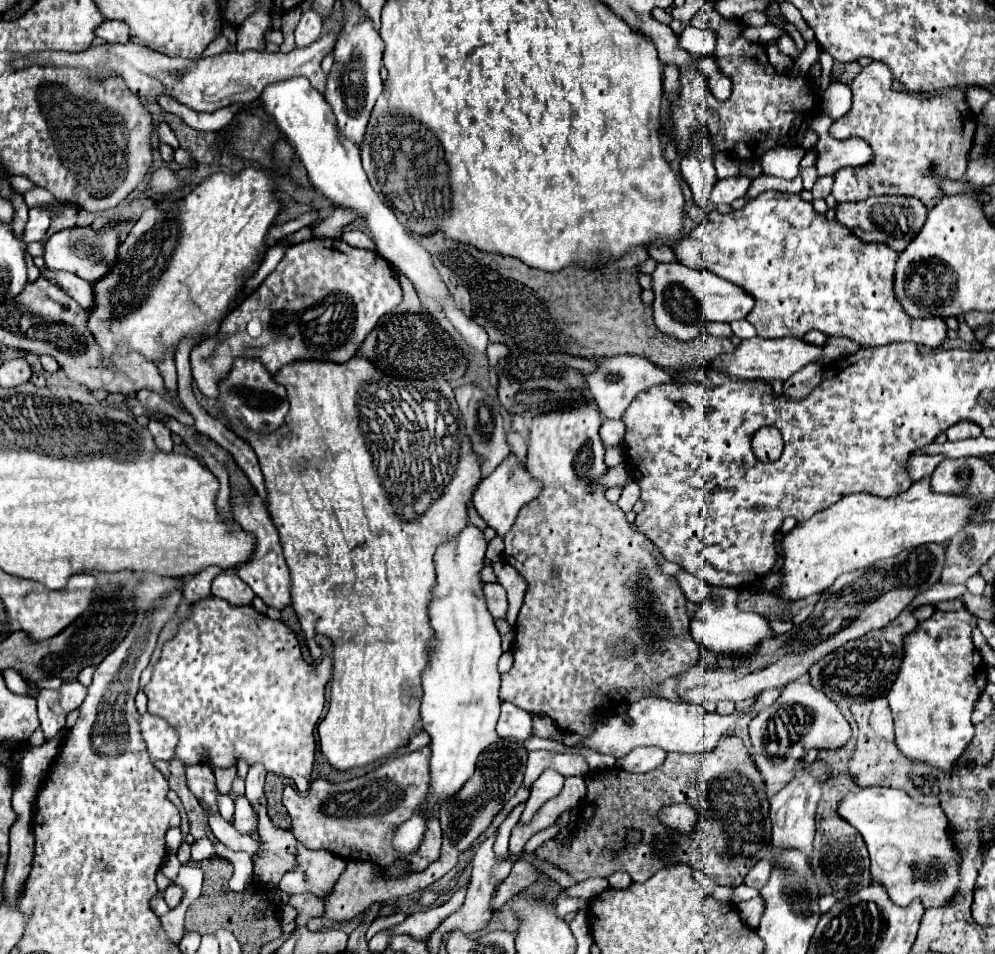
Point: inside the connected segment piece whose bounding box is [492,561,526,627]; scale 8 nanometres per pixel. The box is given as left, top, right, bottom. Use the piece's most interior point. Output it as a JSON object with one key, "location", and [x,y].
{"location":[508,577]}

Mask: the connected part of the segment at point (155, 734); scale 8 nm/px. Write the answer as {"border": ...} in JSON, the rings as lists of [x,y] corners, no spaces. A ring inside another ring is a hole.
{"border":[[[144,713],[140,719],[140,733],[152,761],[158,759],[170,761],[174,757],[174,747],[178,743],[178,737],[176,731],[164,719]]]}

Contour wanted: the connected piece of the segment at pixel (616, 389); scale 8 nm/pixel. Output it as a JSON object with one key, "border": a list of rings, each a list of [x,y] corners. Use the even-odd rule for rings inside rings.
{"border":[[[618,355],[618,357],[604,357],[598,359],[598,371],[594,371],[592,375],[586,375],[586,383],[590,393],[594,395],[594,401],[598,403],[600,411],[608,417],[608,419],[620,419],[624,409],[630,405],[630,401],[644,389],[650,389],[654,385],[662,385],[662,383],[670,383],[672,375],[660,367],[656,367],[654,363],[650,363],[644,357],[636,357],[636,355]]]}

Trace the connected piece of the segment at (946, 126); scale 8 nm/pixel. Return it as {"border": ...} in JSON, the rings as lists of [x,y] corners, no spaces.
{"border":[[[872,61],[868,67],[864,67],[856,75],[850,87],[852,87],[852,107],[844,117],[832,123],[830,133],[836,139],[862,137],[872,147],[874,161],[868,163],[866,167],[842,167],[834,175],[832,195],[838,203],[858,201],[872,195],[904,195],[904,197],[916,197],[924,205],[928,205],[934,197],[942,195],[940,183],[944,179],[952,181],[962,179],[968,163],[968,153],[972,149],[972,139],[976,133],[976,115],[970,111],[962,89],[950,89],[948,93],[934,97],[916,97],[910,93],[900,93],[892,89],[890,69],[878,61]]]}

